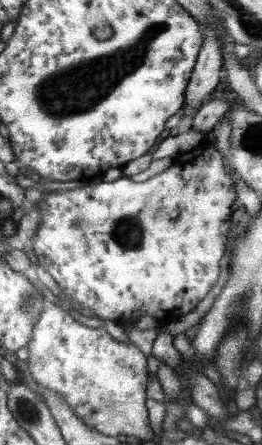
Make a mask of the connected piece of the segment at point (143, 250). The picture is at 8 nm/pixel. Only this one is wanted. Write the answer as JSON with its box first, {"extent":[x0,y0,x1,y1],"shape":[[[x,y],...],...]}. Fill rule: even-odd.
{"extent":[29,141,237,326],"shape":[[[202,141],[192,150],[182,153],[164,172],[144,182],[135,182],[129,177],[122,176],[111,182],[102,181],[92,184],[92,186],[74,188],[68,192],[55,191],[52,194],[46,194],[42,200],[38,200],[35,204],[36,209],[38,208],[40,224],[29,243],[34,248],[40,268],[46,270],[54,278],[60,292],[66,294],[71,302],[78,302],[79,306],[90,308],[96,314],[95,316],[102,320],[113,320],[121,324],[135,326],[141,316],[148,315],[156,318],[158,324],[166,326],[193,310],[216,284],[216,280],[220,276],[220,260],[226,250],[226,240],[229,239],[227,234],[231,226],[231,206],[237,200],[235,192],[234,183],[224,168],[220,152],[209,146],[208,142]]]}

